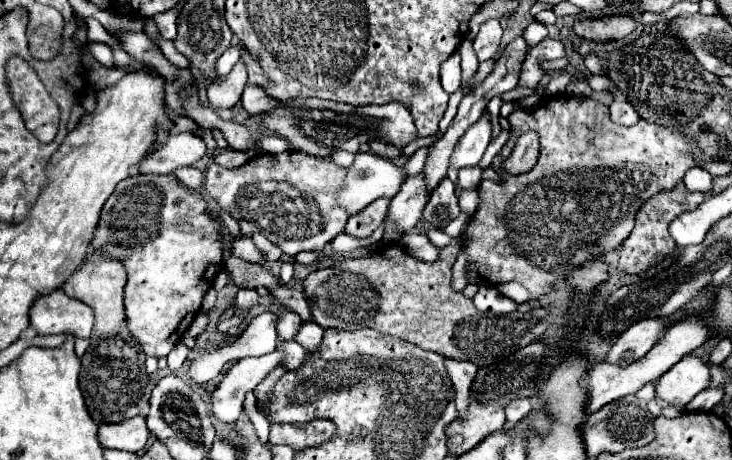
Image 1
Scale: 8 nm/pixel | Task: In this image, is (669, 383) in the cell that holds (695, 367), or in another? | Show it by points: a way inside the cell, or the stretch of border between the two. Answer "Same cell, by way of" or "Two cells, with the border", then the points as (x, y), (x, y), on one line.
Same cell, by way of (683, 380)

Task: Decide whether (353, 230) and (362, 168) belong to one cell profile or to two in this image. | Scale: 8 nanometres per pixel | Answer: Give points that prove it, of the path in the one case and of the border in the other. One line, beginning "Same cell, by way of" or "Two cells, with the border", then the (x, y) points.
Two cells, with the border (348, 216), (361, 212), (368, 204), (374, 203), (374, 200), (378, 198), (391, 199)

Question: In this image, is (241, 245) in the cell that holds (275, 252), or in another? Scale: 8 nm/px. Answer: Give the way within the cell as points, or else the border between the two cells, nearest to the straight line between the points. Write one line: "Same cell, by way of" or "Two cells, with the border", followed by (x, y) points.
Two cells, with the border (251, 236), (252, 240), (254, 241), (254, 244), (256, 244), (256, 246), (259, 248), (259, 251), (262, 251), (267, 256), (267, 259), (270, 261)

